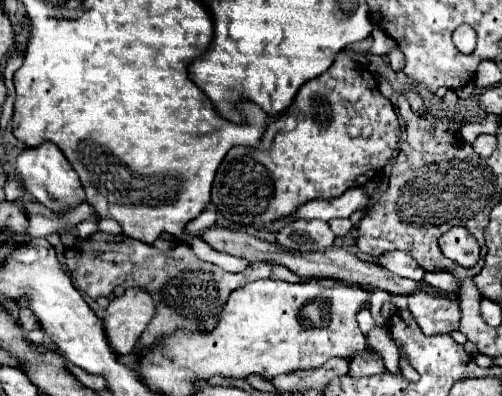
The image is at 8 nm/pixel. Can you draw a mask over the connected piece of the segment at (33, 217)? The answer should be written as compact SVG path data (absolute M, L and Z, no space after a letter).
M22 201L24 211L30 219L28 223L28 235L30 237L48 237L52 233L64 235L76 231L76 223L82 223L84 219L96 219L96 211L88 207L88 203L80 203L80 207L74 207L72 211L64 211L64 215L56 215L48 211L42 203L36 201Z

